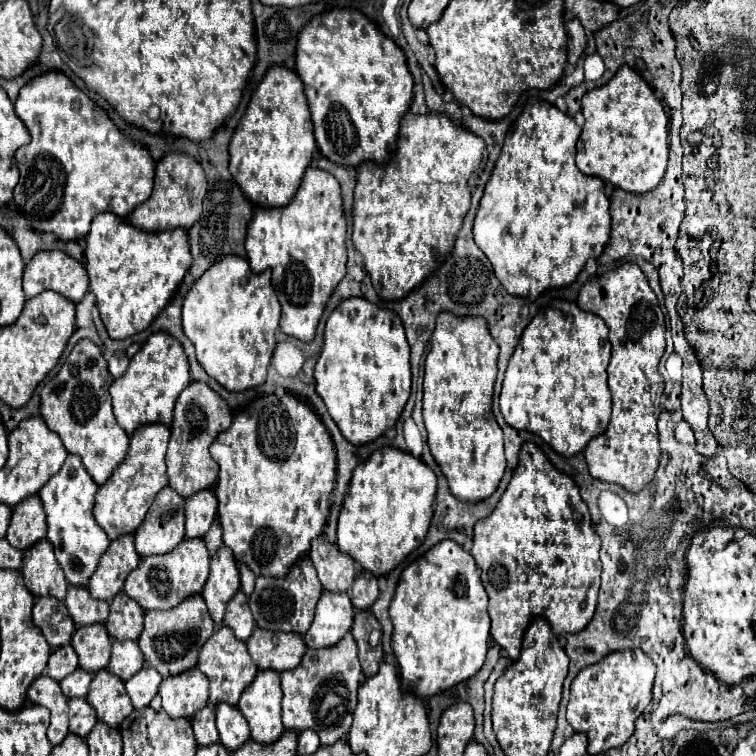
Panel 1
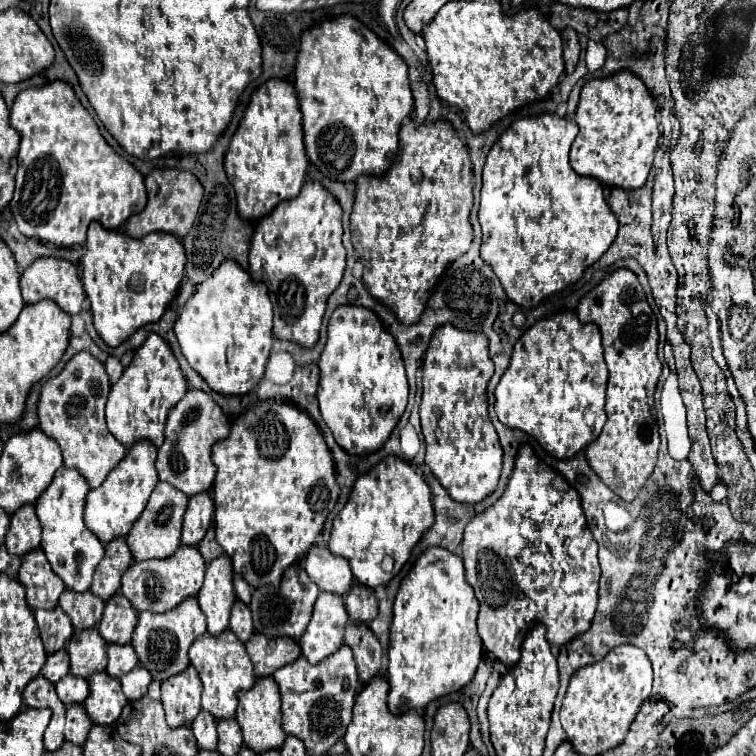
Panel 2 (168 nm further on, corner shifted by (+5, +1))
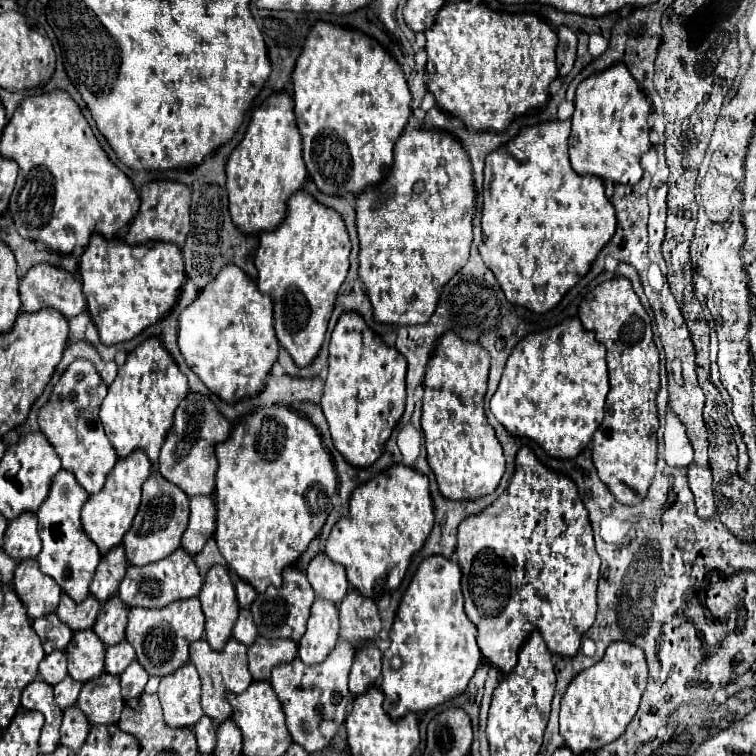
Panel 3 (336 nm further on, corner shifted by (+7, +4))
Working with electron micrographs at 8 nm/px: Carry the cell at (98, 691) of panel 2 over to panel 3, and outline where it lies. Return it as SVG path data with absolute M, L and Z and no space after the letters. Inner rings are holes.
M101 674L95 680L83 684L77 706L87 716L89 724L117 724L123 708L119 676Z

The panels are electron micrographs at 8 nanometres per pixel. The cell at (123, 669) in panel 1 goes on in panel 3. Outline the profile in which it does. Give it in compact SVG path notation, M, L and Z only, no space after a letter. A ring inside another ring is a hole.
M127 640L109 646L107 656L105 656L105 672L109 674L121 674L131 662L135 660L135 650Z

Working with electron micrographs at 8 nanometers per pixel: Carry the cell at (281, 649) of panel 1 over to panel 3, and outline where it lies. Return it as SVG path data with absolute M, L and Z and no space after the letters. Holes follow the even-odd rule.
M257 638L253 646L249 646L249 670L253 680L267 680L271 670L281 662L291 662L297 658L297 644L289 638L267 640Z

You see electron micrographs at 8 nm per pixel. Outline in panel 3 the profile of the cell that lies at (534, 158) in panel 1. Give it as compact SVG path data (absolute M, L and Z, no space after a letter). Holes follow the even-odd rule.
M553 120L539 126L523 128L515 140L501 146L485 160L485 190L483 190L483 244L479 252L487 268L495 274L505 298L511 304L525 306L531 312L543 314L555 308L565 292L583 278L601 248L613 238L617 228L615 208L605 196L601 178L581 176L573 172L567 146L571 122Z

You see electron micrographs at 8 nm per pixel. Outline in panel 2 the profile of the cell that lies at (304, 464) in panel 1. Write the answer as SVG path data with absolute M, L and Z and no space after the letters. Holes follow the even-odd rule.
M261 401L235 419L229 437L215 443L211 457L217 467L213 483L217 543L233 561L235 573L239 573L249 585L277 587L283 571L305 557L315 543L339 497L335 465L321 431L305 411L299 411L299 407L285 401Z

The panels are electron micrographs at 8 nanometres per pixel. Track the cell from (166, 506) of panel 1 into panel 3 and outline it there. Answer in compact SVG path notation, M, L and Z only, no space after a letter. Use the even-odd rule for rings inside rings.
M151 472L151 476L143 484L143 500L139 512L133 520L131 530L123 538L123 548L129 564L145 566L173 554L181 546L181 536L187 528L187 520L189 520L189 496L181 488L165 480L159 472Z

